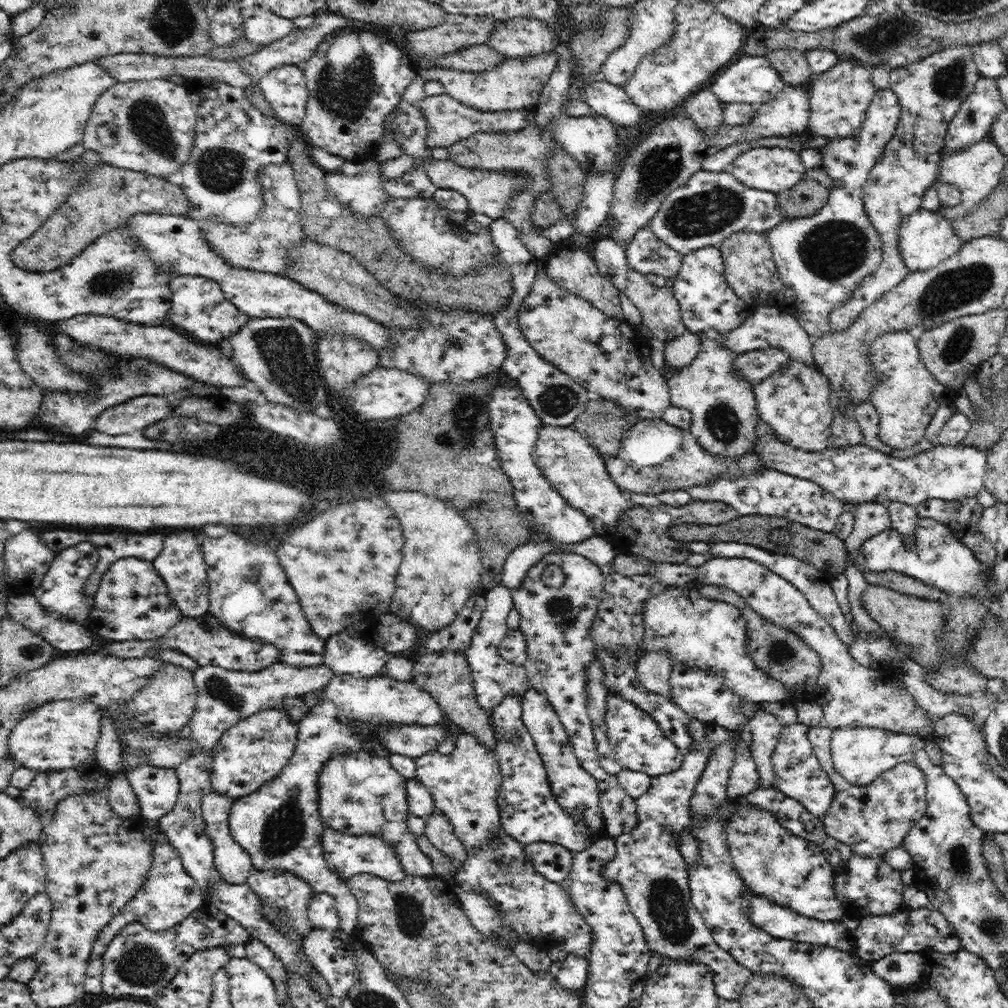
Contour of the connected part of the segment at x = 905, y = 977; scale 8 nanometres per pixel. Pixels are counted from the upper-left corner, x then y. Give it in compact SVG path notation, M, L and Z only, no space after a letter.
M892 952L871 962L872 971L895 989L907 988L923 981L927 956L917 952Z

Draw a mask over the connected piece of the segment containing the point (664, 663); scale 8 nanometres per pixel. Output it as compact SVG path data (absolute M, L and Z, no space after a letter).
M652 651L639 658L637 677L646 689L670 699L669 678L674 667L668 651Z

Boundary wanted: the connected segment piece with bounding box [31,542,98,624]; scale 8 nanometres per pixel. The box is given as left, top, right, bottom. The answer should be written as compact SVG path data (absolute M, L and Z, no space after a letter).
M80 542L72 548L61 550L60 554L56 554L40 586L31 589L38 599L40 607L50 613L60 614L65 620L84 624L84 621L89 618L91 610L86 603L83 588L94 570L96 562L98 562L98 549L90 542Z

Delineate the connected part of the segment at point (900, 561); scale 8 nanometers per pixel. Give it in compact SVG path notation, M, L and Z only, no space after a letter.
M918 518L916 530L914 530L914 546L906 548L904 538L894 528L875 534L868 538L862 546L856 558L852 558L856 569L863 573L865 570L876 573L885 570L894 570L904 573L929 584L936 586L942 592L955 594L956 596L975 596L976 598L994 598L998 601L1000 594L1006 587L1001 587L994 576L986 575L982 569L982 563L956 535L952 535L951 528L934 518Z

